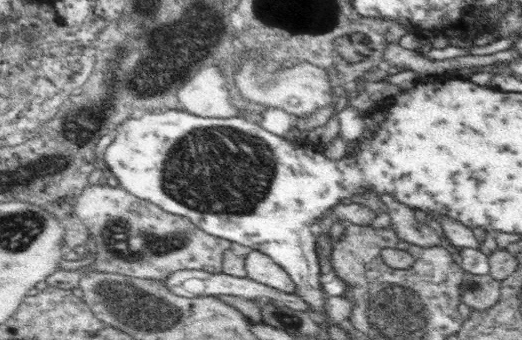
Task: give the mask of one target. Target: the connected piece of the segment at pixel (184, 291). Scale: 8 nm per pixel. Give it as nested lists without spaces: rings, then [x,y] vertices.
[[[178,270],[170,273],[166,276],[163,281],[165,286],[176,295],[182,297],[208,297],[208,296],[218,296],[218,295],[234,295],[234,297],[240,297],[245,299],[259,299],[260,297],[268,297],[272,300],[279,301],[286,307],[290,307],[296,311],[303,311],[304,313],[311,314],[312,308],[310,304],[300,298],[298,294],[284,293],[283,291],[274,289],[273,287],[258,283],[248,277],[234,277],[233,275],[228,275],[227,273],[208,273],[202,270]]]

